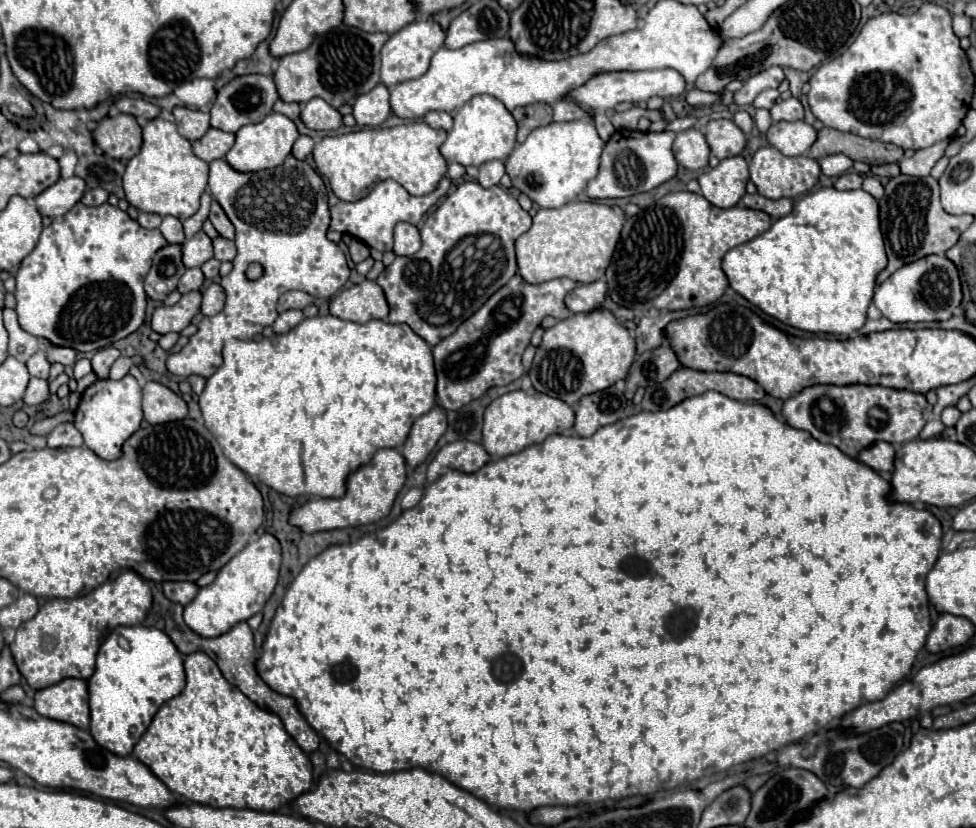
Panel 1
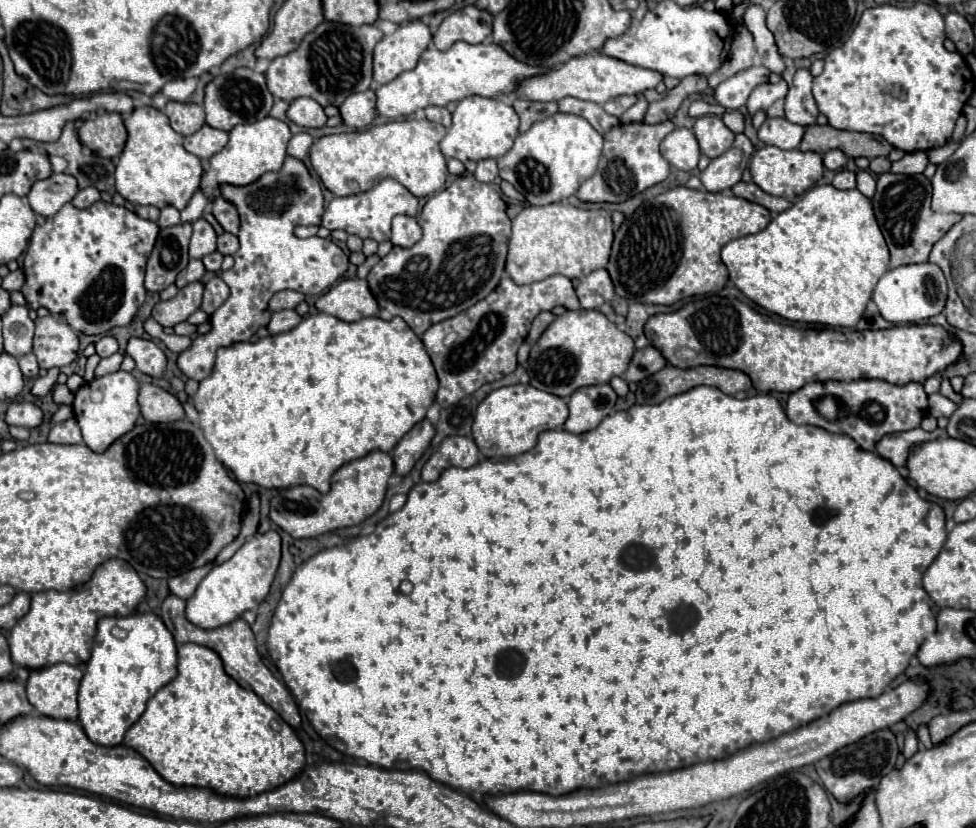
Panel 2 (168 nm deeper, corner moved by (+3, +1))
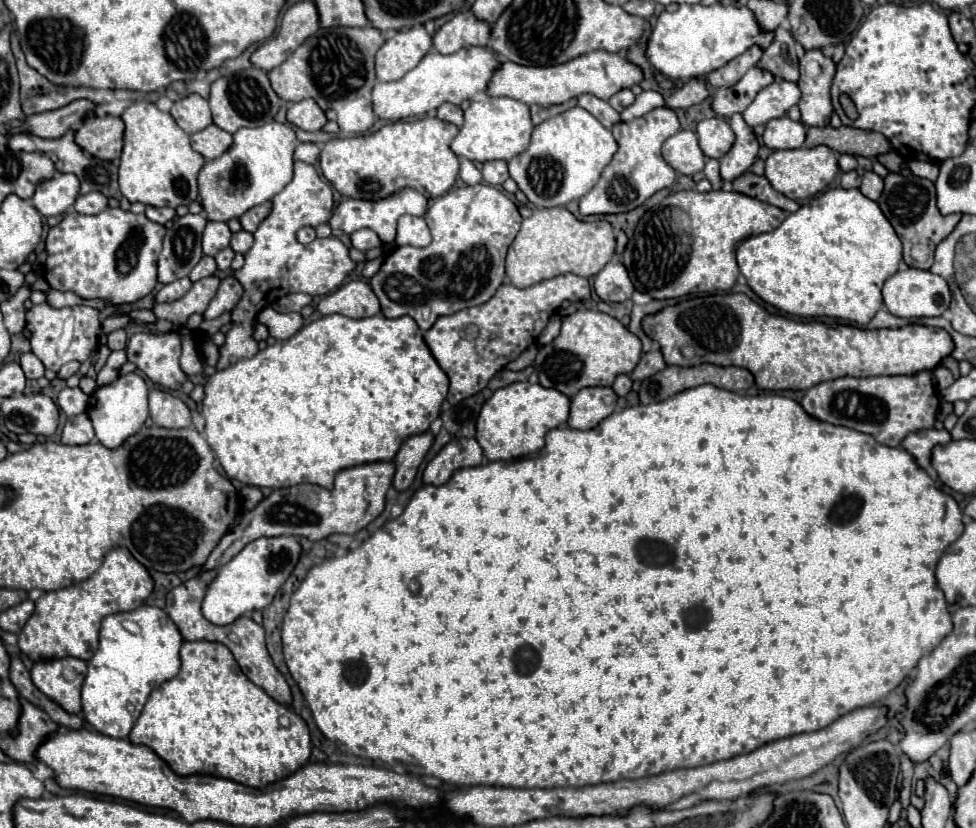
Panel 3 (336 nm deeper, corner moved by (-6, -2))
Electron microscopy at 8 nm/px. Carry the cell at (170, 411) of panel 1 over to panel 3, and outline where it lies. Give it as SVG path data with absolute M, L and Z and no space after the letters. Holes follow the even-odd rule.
M162 390L150 392L150 418L162 428L188 428L192 424L188 406Z

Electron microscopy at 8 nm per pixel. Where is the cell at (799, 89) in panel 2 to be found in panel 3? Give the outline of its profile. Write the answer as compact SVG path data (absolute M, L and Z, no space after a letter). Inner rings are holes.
M808 50L804 58L814 58L822 66L822 74L814 82L806 82L806 74L800 72L798 86L802 90L802 98L798 102L802 112L802 122L806 126L828 126L832 116L832 100L830 100L830 84L834 80L836 62L822 54L822 50Z

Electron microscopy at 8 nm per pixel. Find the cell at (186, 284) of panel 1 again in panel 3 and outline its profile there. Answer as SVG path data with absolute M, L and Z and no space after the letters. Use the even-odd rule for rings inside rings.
M202 256L202 260L192 268L190 272L190 280L196 282L200 278L206 278L206 276L212 276L216 272L216 262L212 256Z

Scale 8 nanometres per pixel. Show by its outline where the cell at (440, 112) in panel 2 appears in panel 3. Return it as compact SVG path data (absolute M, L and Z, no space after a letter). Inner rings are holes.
M442 104L442 106L436 110L436 116L438 116L440 120L446 120L446 122L456 124L458 128L462 126L462 110L460 110L460 106L456 106L456 104Z

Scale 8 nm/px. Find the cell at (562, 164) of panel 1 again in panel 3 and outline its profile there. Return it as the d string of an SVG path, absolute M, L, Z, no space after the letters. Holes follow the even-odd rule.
M574 106L534 126L530 146L512 158L508 168L518 188L534 206L554 208L572 200L580 200L586 192L590 192L616 150L618 144L612 132L604 128L588 110Z

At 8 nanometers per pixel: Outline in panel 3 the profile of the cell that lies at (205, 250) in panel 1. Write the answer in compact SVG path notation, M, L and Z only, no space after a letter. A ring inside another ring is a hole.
M208 222L204 230L204 240L202 240L202 250L208 256L216 256L220 250L224 250L230 244L232 232L226 222Z

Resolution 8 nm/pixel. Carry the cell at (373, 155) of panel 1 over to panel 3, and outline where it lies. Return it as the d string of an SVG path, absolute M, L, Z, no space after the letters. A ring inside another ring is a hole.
M426 116L412 122L392 122L378 132L332 138L320 152L320 168L326 180L346 198L382 200L402 188L414 188L426 198L446 194L458 178L458 156L450 150L458 128L450 122Z

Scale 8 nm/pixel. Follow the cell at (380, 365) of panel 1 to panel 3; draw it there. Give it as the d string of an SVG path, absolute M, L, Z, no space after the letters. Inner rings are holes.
M330 314L306 324L292 338L260 350L254 358L214 372L204 392L206 442L229 479L258 488L302 482L332 488L336 472L368 462L392 462L406 438L428 432L448 394L448 376L428 350L414 318L390 320L376 314L356 320Z

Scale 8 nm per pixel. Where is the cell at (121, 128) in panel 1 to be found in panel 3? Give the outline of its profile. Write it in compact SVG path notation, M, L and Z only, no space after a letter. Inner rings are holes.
M88 118L76 132L76 144L100 160L114 160L122 154L124 124L120 118Z

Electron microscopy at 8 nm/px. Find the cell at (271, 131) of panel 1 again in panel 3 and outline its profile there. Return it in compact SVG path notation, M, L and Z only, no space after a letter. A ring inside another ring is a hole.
M268 122L256 128L240 128L234 134L232 146L216 160L202 166L198 174L198 192L208 220L228 222L242 216L250 208L272 200L290 180L294 166L294 150L298 138L294 130L280 122Z

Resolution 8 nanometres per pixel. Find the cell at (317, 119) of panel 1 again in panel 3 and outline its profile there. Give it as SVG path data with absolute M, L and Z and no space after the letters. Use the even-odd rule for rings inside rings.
M310 98L306 100L300 100L300 102L294 102L290 108L288 108L288 114L286 114L286 120L302 130L322 130L322 126L326 124L326 116L324 112L318 108L318 104Z

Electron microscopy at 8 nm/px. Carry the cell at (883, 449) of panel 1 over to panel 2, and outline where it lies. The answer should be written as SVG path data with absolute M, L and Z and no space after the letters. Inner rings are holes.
M911 429L909 433L893 433L893 435L881 437L875 451L879 453L879 457L887 459L893 467L901 469L907 461L907 453L909 453L911 445L921 443L921 441L929 441L929 439L937 439L937 437L945 437L945 431L937 429L933 433L927 433L923 429Z

